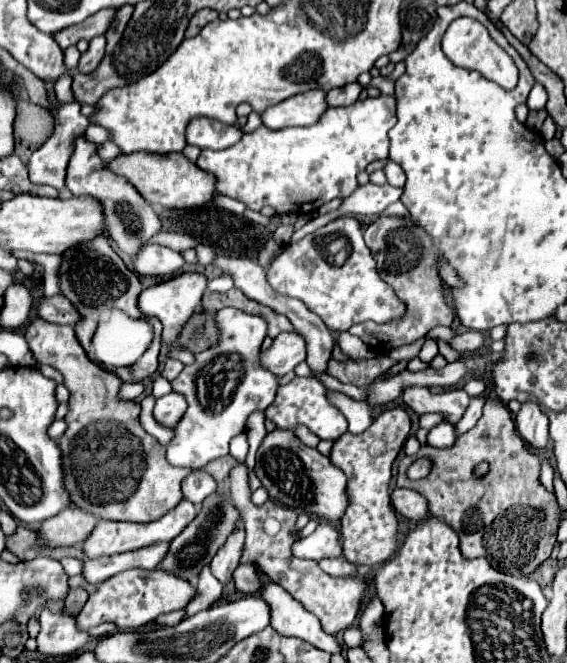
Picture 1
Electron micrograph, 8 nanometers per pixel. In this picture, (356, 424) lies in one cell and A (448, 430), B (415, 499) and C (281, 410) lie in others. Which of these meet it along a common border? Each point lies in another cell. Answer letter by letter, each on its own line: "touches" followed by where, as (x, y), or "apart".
A: apart
B: apart
C: touches (341, 412)

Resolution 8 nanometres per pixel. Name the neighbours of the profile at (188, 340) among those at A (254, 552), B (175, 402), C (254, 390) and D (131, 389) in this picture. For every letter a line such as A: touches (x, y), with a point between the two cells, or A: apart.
A: apart
B: apart
C: touches (220, 336)
D: apart

